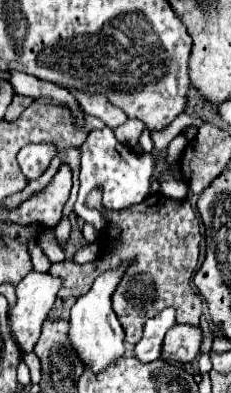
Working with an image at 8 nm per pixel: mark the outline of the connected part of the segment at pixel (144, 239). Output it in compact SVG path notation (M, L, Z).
M153 193L149 195L149 201L141 201L137 205L129 205L121 211L107 211L103 205L99 207L99 211L105 215L107 219L107 227L105 227L105 243L101 247L101 253L95 261L85 263L85 265L77 265L73 261L61 261L61 263L53 263L49 273L59 275L63 279L63 289L59 291L59 299L67 299L67 297L81 297L93 285L95 277L107 271L107 269L115 269L117 265L121 265L123 259L131 259L131 265L127 267L123 279L119 281L115 293L113 293L113 311L117 313L123 329L125 329L125 339L133 345L139 343L141 339L141 331L145 327L145 321L151 319L153 315L161 313L163 307L175 307L176 321L181 323L199 323L199 315L203 311L203 299L193 291L191 287L191 277L193 271L197 267L197 259L199 259L199 221L193 213L193 207L187 199L183 201L175 201L169 199L161 193Z

